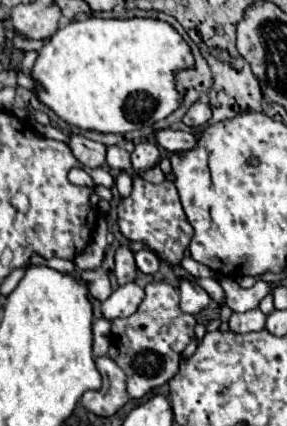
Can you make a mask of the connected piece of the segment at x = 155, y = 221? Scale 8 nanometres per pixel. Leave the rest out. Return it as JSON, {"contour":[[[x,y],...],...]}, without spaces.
{"contour":[[[108,146],[106,148],[106,164],[110,168],[114,168],[114,170],[128,172],[132,176],[132,180],[134,180],[132,194],[118,204],[118,226],[120,226],[120,232],[128,240],[144,242],[154,252],[158,252],[168,264],[178,266],[180,260],[184,258],[184,250],[188,248],[190,238],[194,236],[194,228],[186,220],[186,214],[182,210],[180,196],[178,196],[178,190],[176,190],[174,182],[166,180],[162,184],[152,184],[152,182],[144,180],[142,176],[138,176],[134,172],[134,168],[130,164],[130,154],[120,146]]]}

